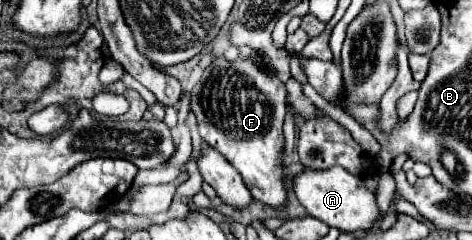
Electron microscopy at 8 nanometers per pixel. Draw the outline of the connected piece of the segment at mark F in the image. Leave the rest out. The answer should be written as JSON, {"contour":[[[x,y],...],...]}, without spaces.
{"contour":[[[218,58],[204,70],[198,84],[190,90],[190,110],[198,120],[202,140],[216,148],[220,154],[224,154],[224,158],[242,174],[244,184],[248,186],[252,196],[274,208],[284,206],[286,190],[282,184],[280,152],[284,146],[282,124],[286,116],[286,88],[280,78],[274,76],[268,68],[252,64],[250,60],[228,62],[224,58]]]}

